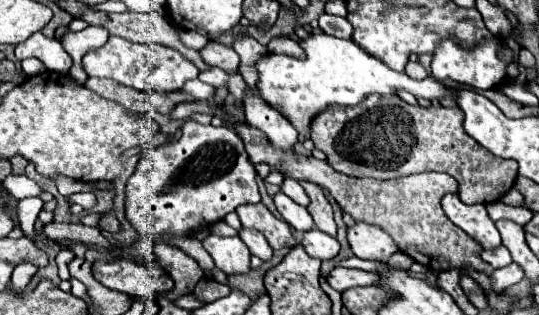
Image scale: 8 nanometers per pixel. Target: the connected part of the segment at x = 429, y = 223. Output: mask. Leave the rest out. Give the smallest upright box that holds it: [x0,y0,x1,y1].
[237,125,491,271]

